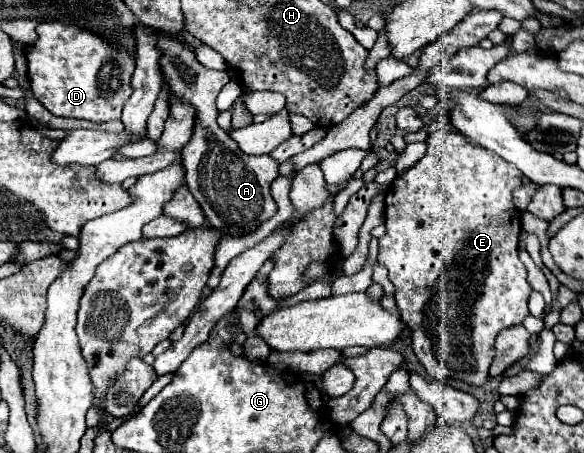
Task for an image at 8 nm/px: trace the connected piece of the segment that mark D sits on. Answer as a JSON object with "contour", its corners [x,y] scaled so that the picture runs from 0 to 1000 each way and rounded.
{"contour":[[[72,51],[65,55],[62,73],[68,86],[41,108],[41,121],[48,130],[48,170],[51,170],[55,210],[96,258],[151,265],[161,272],[205,263],[209,236],[226,210],[226,192],[223,192],[223,170],[229,161],[226,126],[212,113],[182,99],[168,77],[161,82],[161,73],[151,73],[127,55]]]}

